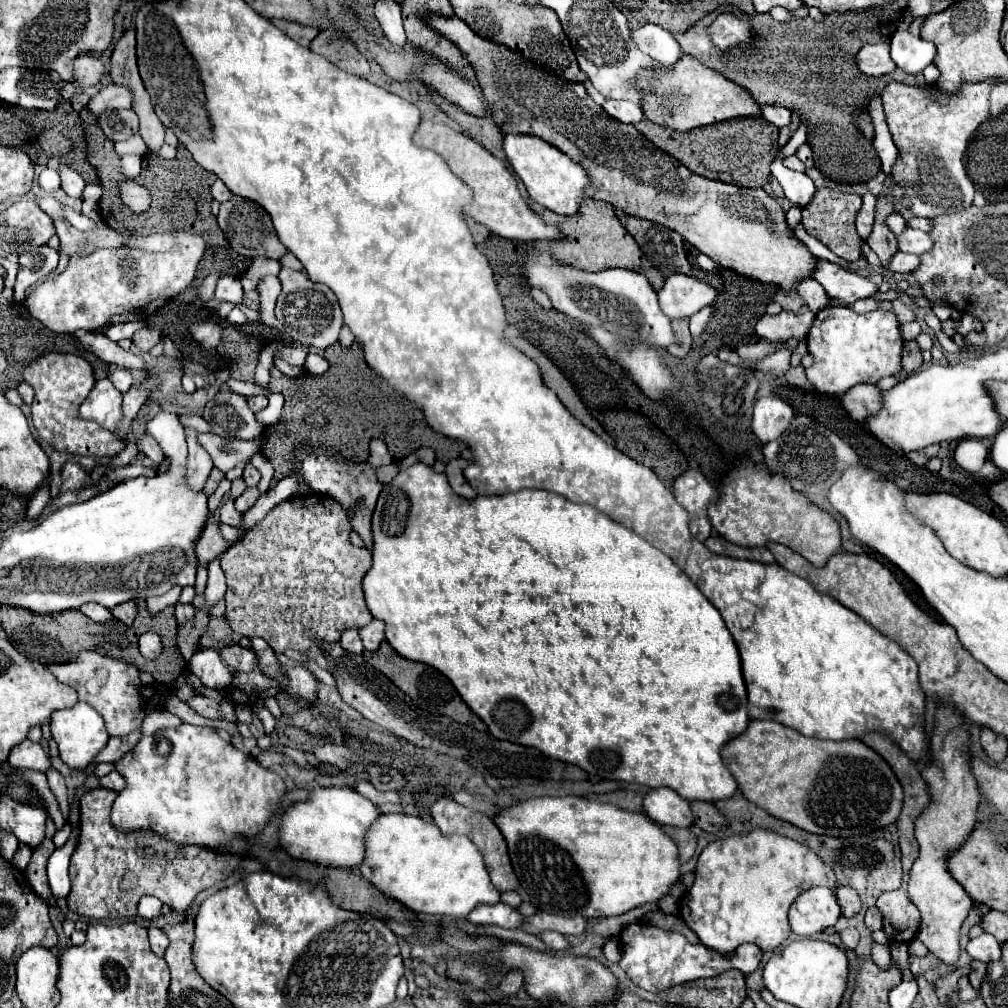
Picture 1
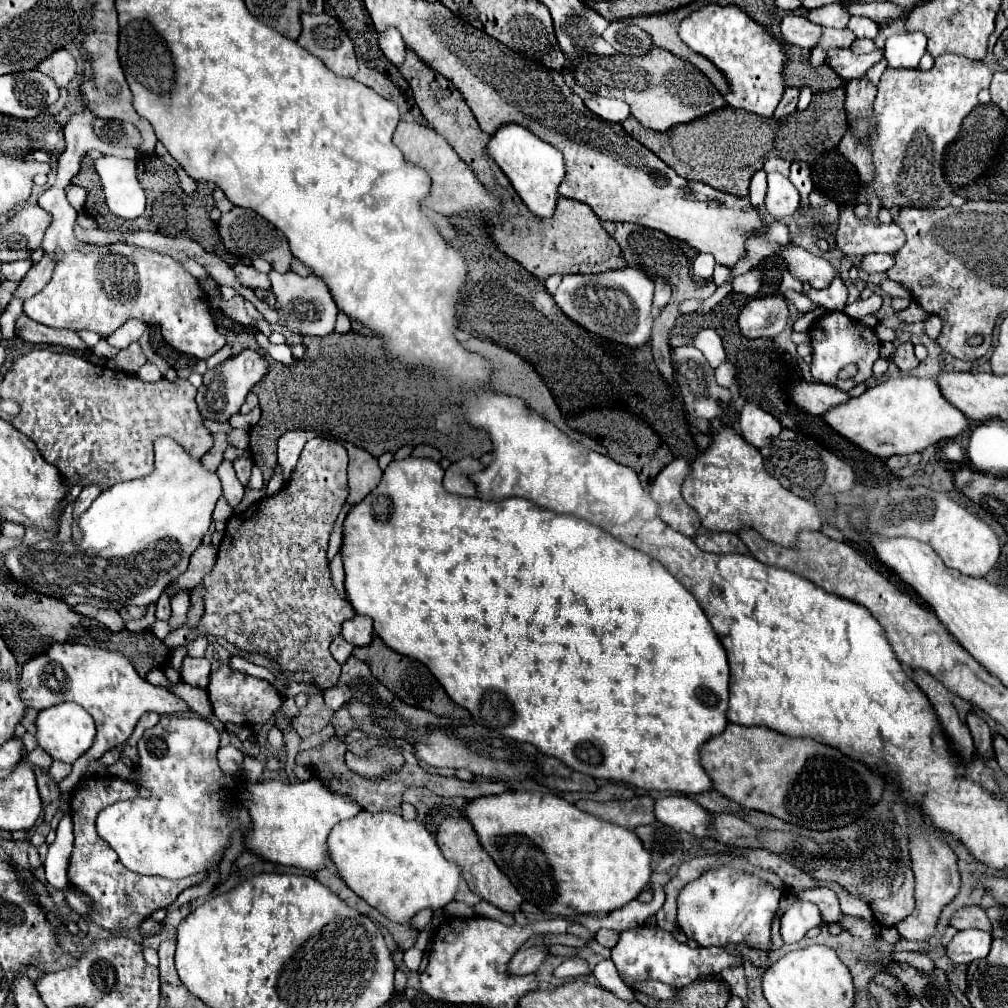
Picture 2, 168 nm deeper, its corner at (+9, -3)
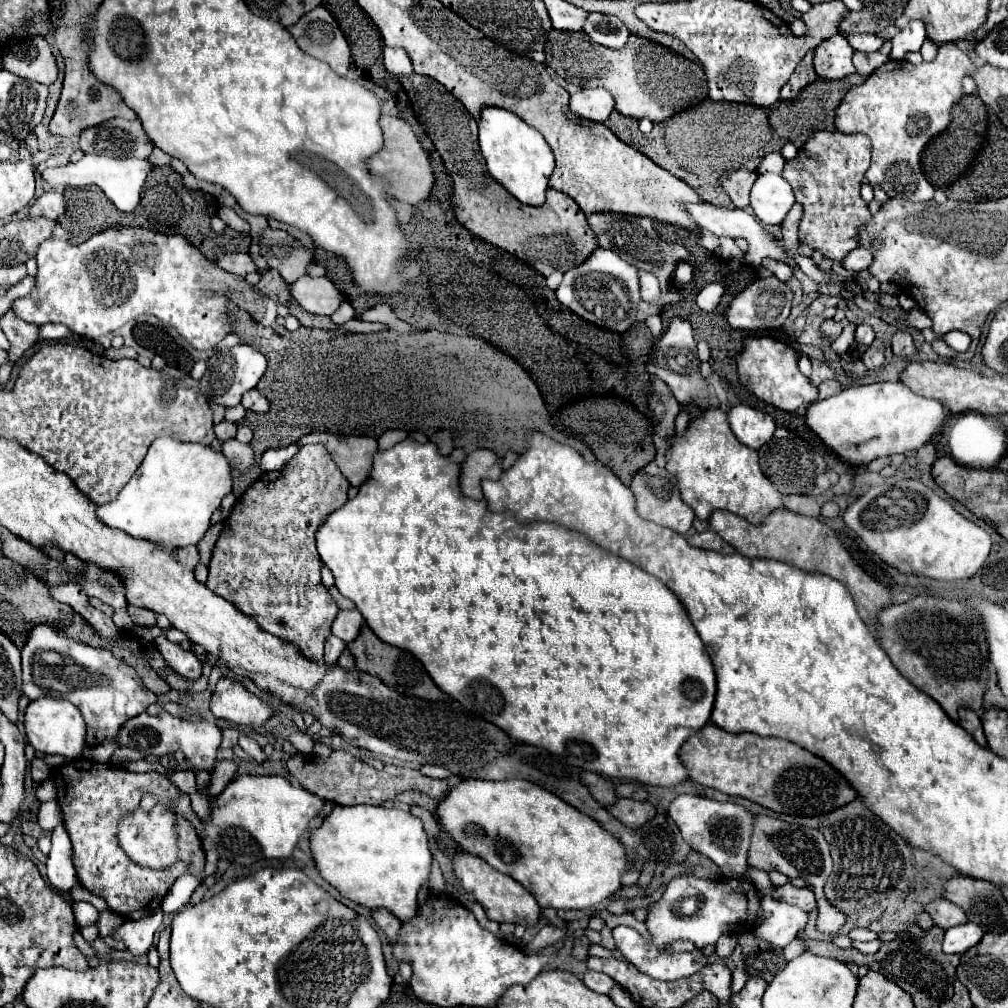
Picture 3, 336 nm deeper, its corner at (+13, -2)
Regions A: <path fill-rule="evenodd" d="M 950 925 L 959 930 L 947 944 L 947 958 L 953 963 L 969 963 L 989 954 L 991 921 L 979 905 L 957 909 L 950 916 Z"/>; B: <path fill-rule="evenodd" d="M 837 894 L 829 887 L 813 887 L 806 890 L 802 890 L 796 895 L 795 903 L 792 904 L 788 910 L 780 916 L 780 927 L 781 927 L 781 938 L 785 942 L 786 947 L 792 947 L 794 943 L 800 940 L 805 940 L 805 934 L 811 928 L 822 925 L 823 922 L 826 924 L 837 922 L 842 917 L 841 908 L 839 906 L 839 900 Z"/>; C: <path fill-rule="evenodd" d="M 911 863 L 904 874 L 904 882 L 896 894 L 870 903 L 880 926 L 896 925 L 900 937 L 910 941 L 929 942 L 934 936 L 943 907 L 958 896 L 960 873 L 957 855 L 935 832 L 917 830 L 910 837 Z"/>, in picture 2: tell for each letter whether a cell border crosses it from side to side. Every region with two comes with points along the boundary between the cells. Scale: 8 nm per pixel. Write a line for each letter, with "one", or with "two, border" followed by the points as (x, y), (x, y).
A: two, border (959, 931), (966, 928), (977, 928), (989, 932)
B: two, border (796, 899), (810, 901), (818, 909), (823, 921)
C: two, border (909, 869), (913, 875), (915, 905), (896, 925)

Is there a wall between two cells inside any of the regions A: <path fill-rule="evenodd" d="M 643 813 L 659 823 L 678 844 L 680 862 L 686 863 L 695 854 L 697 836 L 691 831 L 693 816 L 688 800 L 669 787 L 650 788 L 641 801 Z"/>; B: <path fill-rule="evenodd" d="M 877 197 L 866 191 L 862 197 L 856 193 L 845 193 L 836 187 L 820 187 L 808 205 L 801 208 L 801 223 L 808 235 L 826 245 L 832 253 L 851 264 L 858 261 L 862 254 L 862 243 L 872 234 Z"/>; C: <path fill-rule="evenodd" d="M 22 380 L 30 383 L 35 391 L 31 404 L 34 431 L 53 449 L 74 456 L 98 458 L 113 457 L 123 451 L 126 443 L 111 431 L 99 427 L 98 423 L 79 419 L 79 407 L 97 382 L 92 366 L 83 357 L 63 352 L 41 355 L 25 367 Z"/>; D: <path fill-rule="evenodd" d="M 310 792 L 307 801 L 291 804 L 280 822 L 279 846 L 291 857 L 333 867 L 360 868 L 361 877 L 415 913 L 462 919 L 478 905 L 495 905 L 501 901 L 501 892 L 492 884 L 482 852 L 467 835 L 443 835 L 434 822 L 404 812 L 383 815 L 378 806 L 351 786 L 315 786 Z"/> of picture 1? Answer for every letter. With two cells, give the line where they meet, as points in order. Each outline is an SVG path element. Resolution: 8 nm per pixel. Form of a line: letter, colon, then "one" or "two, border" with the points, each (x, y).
A: two, border (662, 826), (676, 826), (689, 827)
B: two, border (861, 197), (861, 206), (854, 219), (854, 227), (862, 242)
C: one
D: two, border (382, 815), (366, 832), (366, 855), (358, 865), (359, 867)

